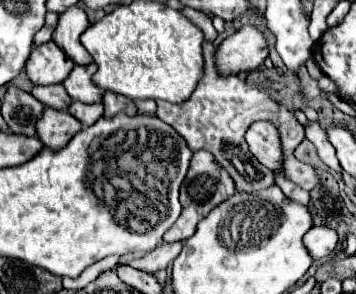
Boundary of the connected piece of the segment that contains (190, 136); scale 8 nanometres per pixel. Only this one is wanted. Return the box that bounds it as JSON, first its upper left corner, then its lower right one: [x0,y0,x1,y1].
[157,40,317,192]

